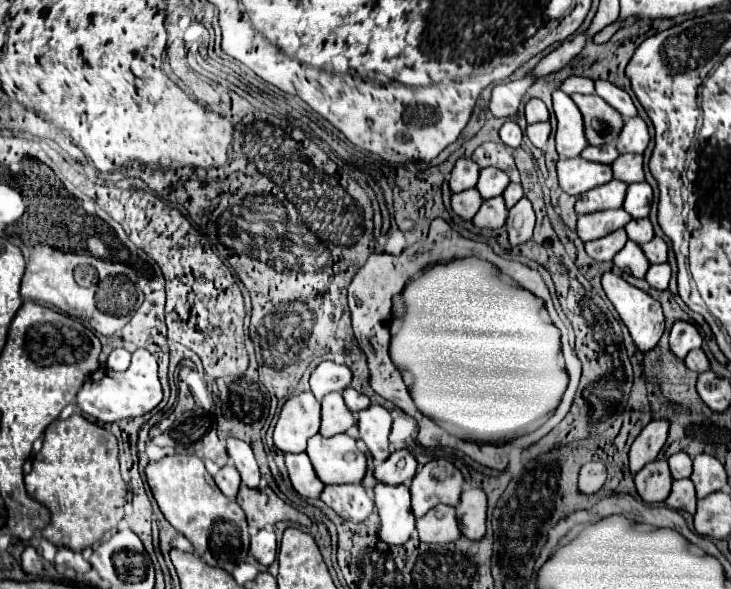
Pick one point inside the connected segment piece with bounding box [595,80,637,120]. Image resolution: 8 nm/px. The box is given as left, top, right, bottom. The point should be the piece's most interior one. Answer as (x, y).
(613, 95)

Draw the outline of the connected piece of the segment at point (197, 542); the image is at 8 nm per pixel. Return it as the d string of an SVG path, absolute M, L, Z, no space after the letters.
M165 456L159 462L153 462L145 468L147 484L153 492L153 498L159 504L165 520L179 530L185 538L191 540L195 554L199 554L207 564L233 572L233 568L245 560L249 552L249 534L247 520L241 506L235 500L223 498L215 480L205 470L205 464L197 456Z

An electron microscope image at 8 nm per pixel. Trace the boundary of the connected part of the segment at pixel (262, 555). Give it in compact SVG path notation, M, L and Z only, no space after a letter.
M259 530L255 536L251 536L251 552L253 556L263 564L263 566L271 566L275 560L275 550L277 550L277 542L275 542L275 532L271 530Z

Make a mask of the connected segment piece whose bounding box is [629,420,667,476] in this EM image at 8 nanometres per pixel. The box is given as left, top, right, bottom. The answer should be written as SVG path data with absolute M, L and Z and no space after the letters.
M651 420L643 432L637 436L637 440L631 446L629 452L629 470L635 476L645 464L657 458L659 450L663 448L663 442L667 440L667 422L663 420Z

